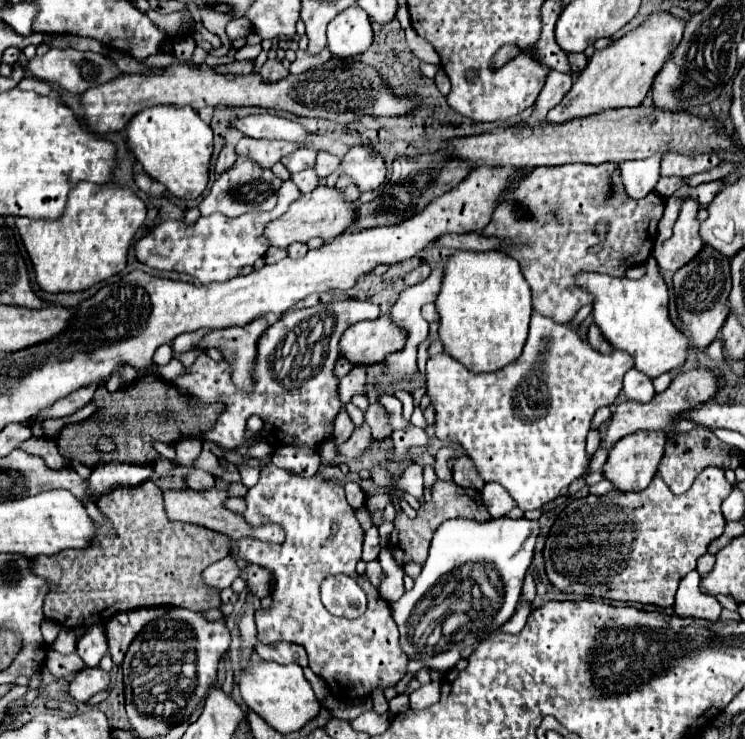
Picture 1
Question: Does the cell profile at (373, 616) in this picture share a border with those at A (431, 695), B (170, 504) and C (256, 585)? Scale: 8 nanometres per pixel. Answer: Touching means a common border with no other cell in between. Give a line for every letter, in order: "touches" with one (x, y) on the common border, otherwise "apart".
A: apart
B: touches (259, 527)
C: touches (266, 571)

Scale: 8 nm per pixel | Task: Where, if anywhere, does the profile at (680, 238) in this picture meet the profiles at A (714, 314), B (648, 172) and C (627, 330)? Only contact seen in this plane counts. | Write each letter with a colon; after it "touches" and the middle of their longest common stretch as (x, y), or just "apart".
A: touches (690, 260)
B: apart
C: touches (655, 260)

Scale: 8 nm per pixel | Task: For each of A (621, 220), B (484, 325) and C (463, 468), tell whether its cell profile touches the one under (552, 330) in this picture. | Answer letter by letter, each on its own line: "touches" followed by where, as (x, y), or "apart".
A: touches (550, 318)
B: touches (497, 369)
C: touches (474, 465)

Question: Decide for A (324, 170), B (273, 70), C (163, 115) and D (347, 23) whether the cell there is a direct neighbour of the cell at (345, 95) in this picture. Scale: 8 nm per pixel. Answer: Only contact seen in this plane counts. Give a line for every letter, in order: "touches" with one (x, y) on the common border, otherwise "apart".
A: apart
B: touches (271, 82)
C: touches (159, 104)
D: touches (342, 58)

